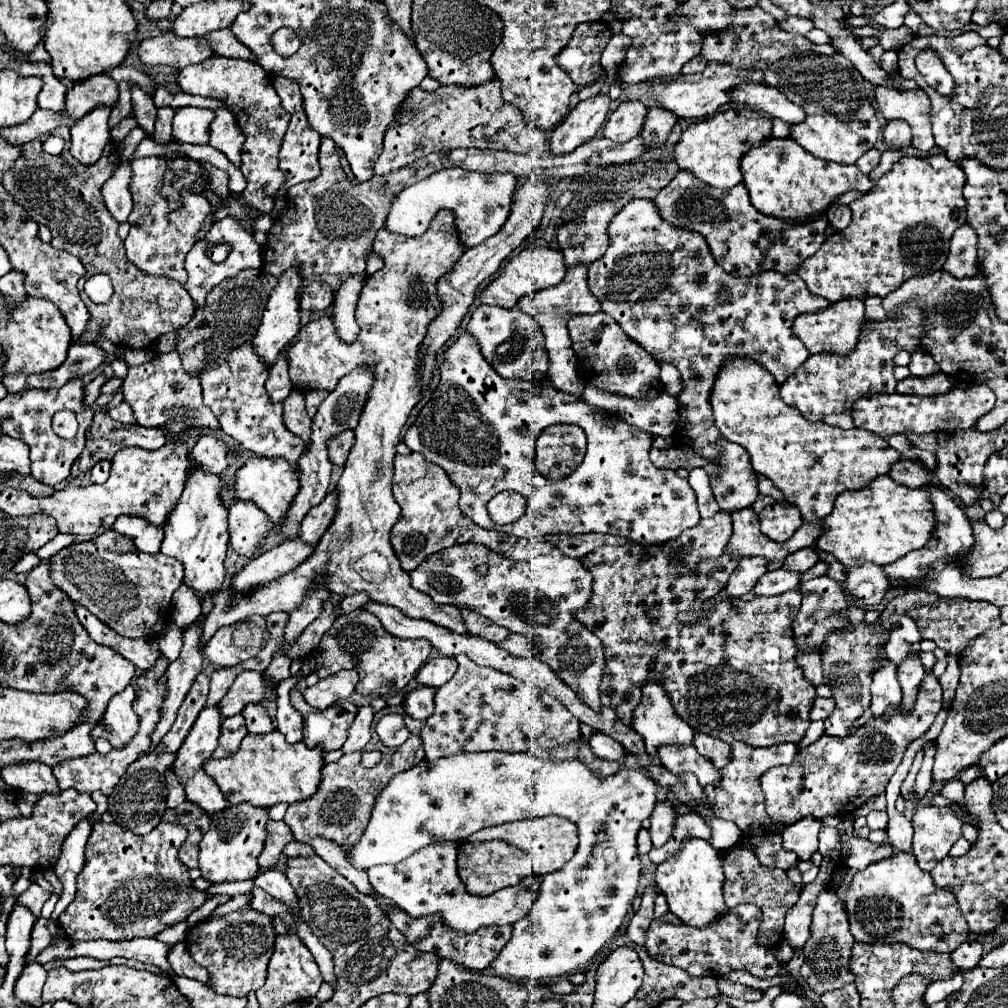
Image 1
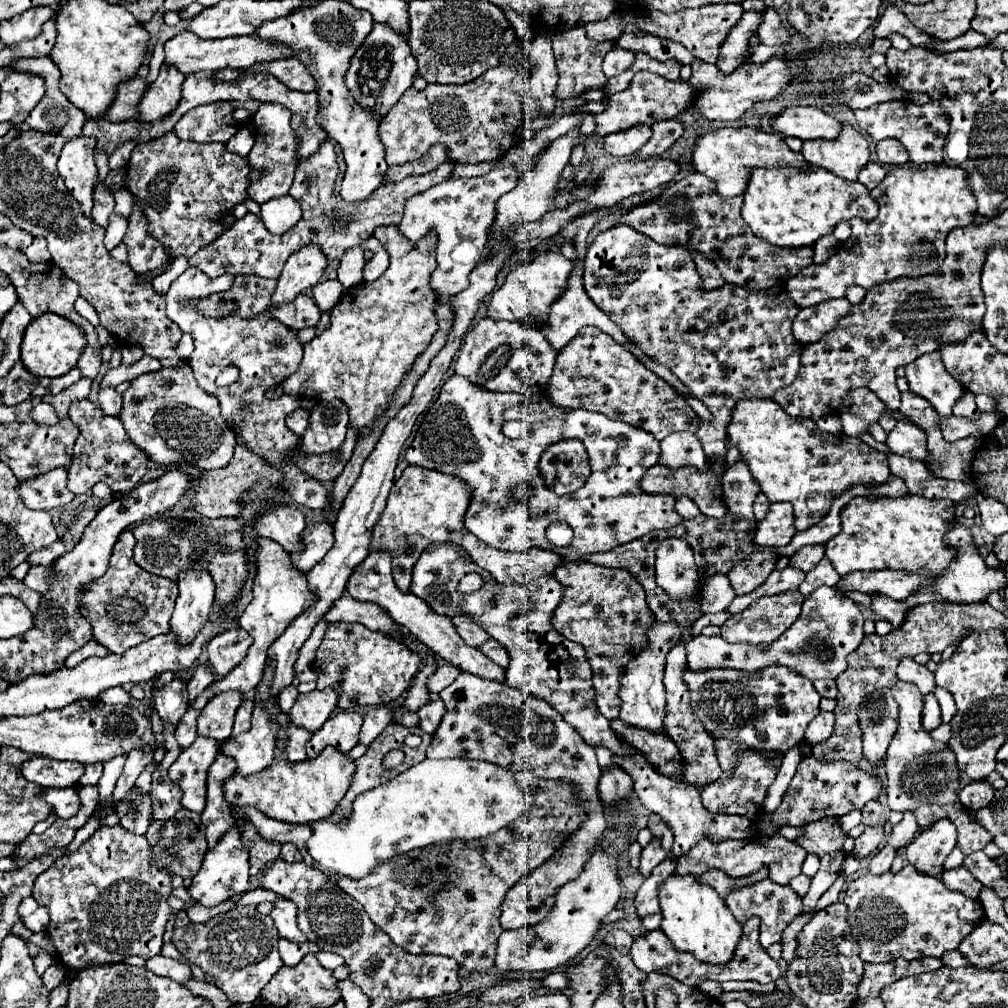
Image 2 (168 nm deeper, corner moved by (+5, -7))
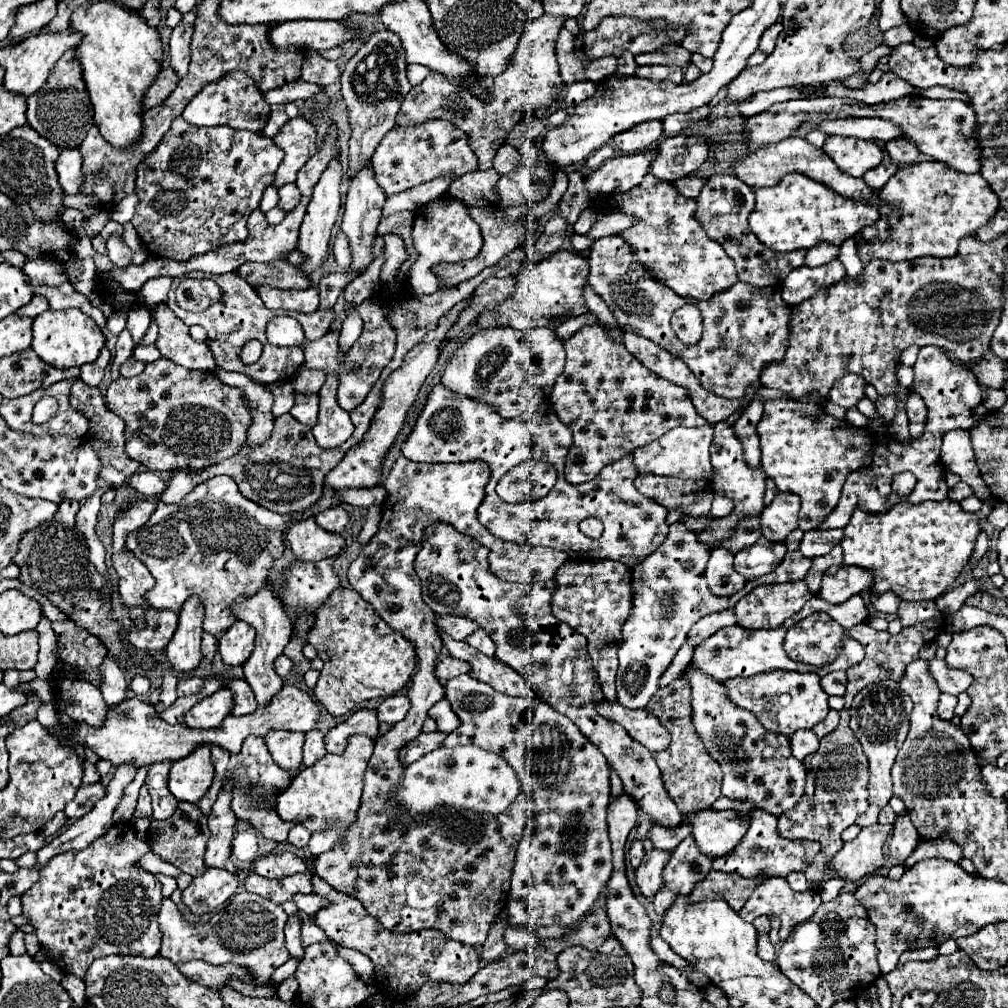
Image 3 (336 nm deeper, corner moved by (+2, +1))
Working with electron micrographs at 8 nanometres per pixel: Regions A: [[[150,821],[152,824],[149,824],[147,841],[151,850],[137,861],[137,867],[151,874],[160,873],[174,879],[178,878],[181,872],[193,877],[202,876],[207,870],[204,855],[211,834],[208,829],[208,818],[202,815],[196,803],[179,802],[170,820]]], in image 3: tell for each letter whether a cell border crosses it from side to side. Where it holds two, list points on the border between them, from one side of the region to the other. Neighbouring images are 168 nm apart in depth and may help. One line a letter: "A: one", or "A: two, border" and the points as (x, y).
A: two, border (151, 849), (165, 862), (173, 864), (181, 871)

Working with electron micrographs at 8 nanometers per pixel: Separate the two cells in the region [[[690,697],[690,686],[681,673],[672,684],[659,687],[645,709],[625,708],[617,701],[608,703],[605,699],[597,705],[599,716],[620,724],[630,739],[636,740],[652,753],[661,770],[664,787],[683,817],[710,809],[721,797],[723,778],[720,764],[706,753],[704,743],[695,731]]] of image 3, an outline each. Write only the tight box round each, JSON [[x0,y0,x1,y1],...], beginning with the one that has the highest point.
[[645,673,722,817],[597,699,670,753]]

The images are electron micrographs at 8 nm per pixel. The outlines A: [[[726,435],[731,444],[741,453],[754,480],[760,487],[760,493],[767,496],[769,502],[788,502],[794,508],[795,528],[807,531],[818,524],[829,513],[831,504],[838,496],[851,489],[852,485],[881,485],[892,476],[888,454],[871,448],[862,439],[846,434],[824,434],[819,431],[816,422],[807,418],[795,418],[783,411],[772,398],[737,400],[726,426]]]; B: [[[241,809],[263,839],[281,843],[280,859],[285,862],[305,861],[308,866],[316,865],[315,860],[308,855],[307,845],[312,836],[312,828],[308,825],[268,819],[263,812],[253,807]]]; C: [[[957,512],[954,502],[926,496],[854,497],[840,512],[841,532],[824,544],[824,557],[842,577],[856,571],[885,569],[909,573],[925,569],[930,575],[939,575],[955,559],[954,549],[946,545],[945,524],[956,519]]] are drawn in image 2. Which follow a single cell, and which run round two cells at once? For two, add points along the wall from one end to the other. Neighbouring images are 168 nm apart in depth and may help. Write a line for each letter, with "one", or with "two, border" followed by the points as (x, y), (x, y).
A: one
B: two, border (282, 845), (290, 842), (298, 851), (302, 860)
C: one

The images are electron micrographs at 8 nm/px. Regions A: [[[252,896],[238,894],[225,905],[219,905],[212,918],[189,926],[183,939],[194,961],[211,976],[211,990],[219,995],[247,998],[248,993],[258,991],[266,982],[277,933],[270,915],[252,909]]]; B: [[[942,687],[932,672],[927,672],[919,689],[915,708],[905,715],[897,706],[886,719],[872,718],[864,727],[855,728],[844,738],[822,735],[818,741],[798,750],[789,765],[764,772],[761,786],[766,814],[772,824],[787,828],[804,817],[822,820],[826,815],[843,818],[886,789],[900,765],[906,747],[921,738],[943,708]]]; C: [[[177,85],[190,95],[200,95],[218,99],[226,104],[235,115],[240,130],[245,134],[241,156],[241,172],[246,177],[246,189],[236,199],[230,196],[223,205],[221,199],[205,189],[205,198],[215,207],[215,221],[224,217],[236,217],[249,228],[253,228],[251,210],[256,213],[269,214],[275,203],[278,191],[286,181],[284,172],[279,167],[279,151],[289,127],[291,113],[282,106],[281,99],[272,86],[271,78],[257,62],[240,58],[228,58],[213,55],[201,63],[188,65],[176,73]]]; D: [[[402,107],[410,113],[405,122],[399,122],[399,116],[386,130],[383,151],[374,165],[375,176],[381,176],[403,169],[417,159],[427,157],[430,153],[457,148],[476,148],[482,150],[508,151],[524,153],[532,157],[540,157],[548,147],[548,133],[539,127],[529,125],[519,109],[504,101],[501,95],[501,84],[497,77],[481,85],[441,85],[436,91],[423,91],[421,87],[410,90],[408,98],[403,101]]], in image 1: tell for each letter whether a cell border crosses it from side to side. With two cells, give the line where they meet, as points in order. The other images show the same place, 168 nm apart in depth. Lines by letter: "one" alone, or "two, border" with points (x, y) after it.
A: two, border (249, 906), (244, 905), (228, 913), (214, 916)
B: one
C: one
D: one

